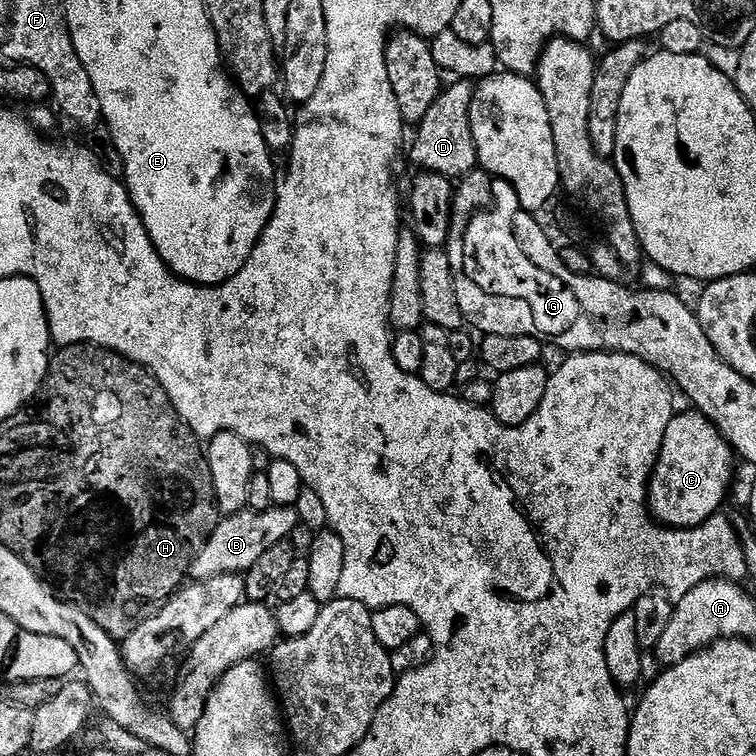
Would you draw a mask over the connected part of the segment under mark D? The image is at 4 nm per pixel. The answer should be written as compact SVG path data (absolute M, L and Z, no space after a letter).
M457 79L449 88L447 85L441 91L434 106L430 106L426 113L426 118L415 125L416 141L412 144L412 160L417 164L417 169L449 178L463 178L477 171L478 150L470 126L470 110L475 93L473 81Z

